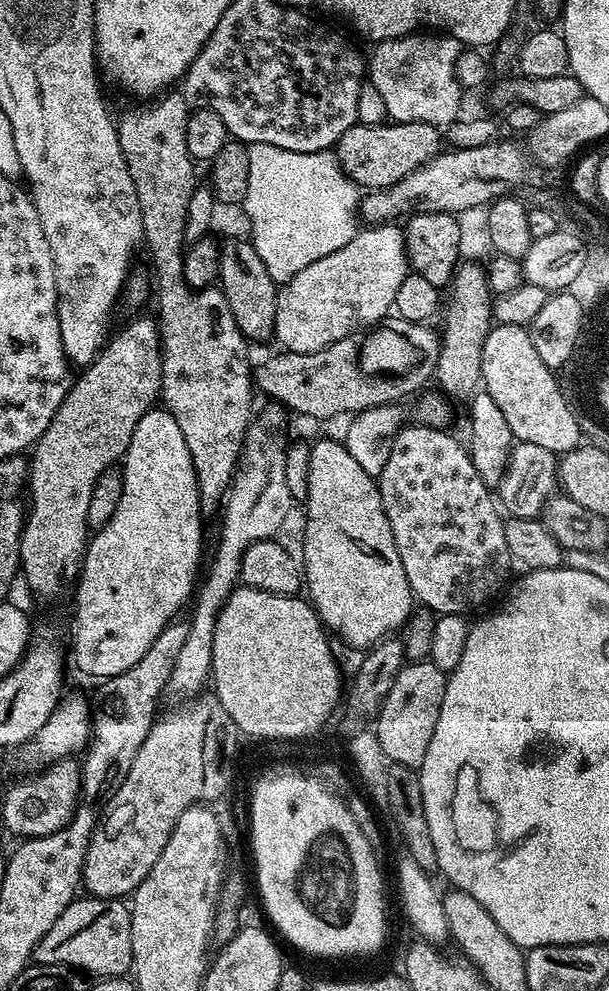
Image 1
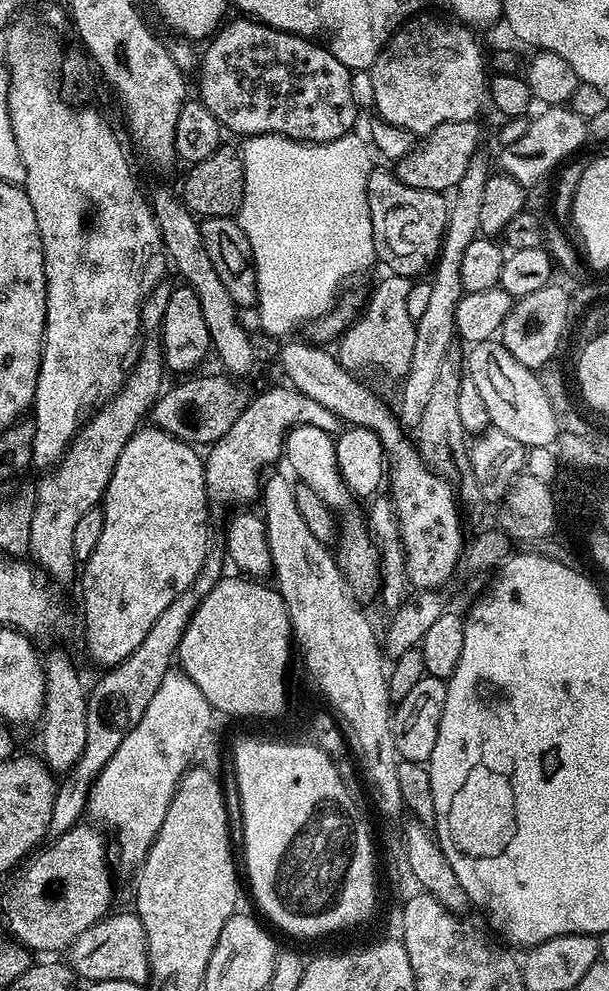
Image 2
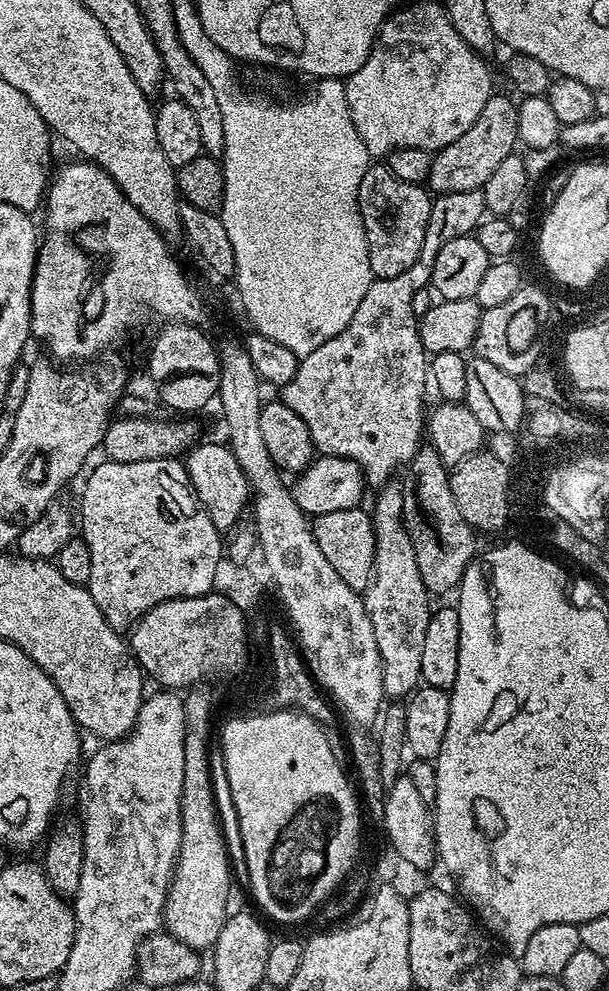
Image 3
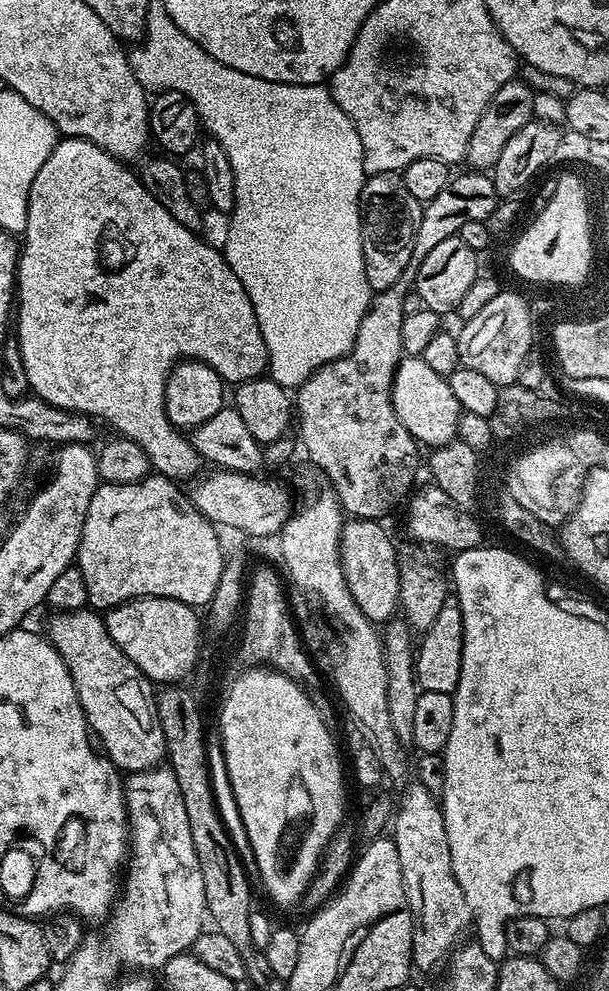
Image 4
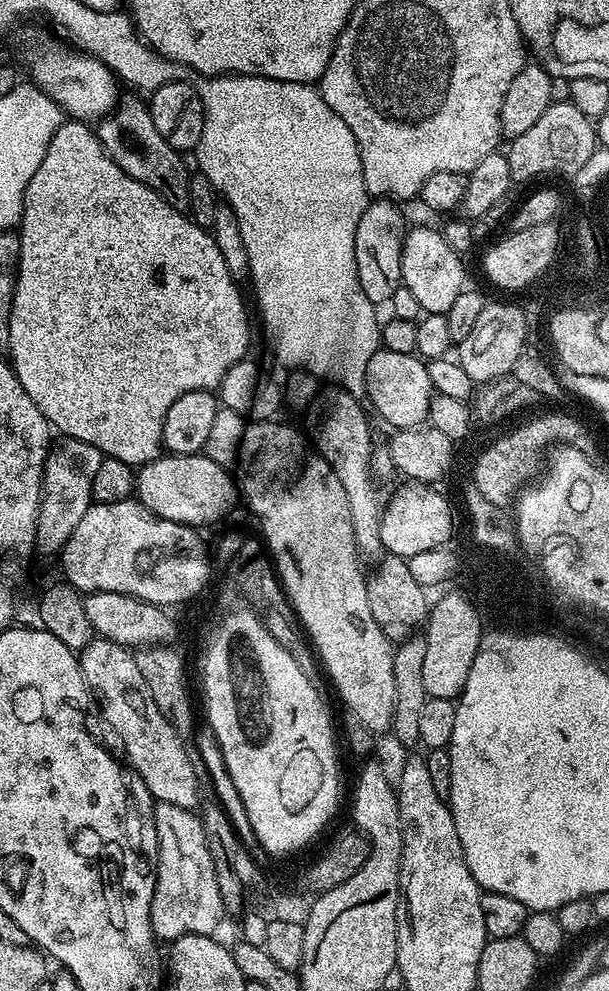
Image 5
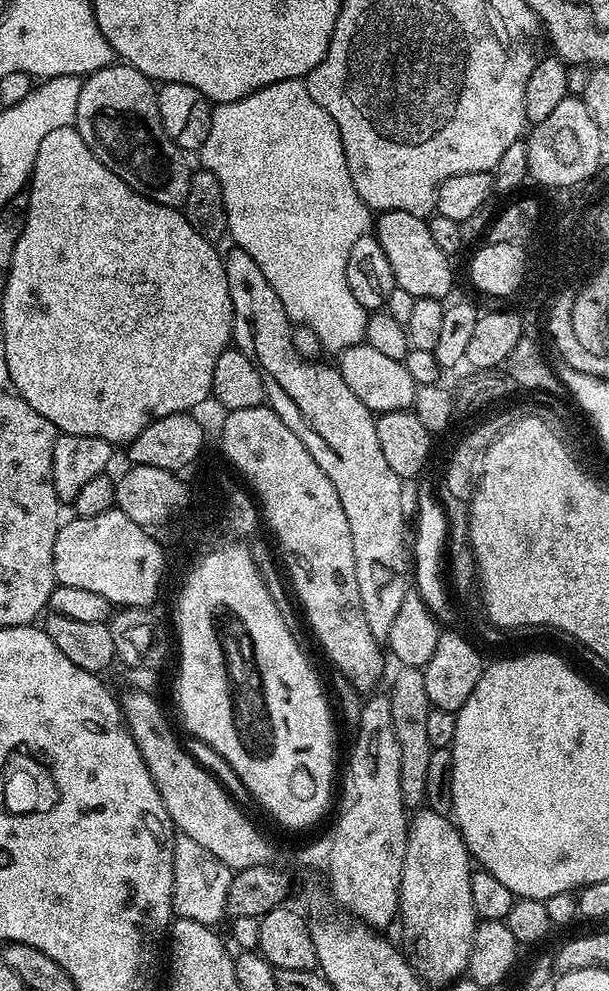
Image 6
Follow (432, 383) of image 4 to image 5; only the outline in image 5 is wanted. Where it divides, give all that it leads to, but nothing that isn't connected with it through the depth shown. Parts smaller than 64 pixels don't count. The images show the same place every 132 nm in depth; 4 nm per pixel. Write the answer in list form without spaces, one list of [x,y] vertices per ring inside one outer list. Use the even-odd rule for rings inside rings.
[[[381,347],[370,358],[366,370],[366,396],[372,399],[376,412],[389,424],[389,429],[418,428],[427,421],[434,395],[428,365],[415,354],[398,354]]]

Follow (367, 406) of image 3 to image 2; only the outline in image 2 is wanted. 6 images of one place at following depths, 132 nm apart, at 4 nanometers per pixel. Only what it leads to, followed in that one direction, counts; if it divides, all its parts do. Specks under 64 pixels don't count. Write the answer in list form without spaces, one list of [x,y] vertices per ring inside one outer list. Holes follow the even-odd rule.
[[[388,274],[385,277],[369,294],[368,301],[362,304],[359,315],[344,329],[335,345],[337,348],[334,348],[334,355],[340,365],[353,374],[361,374],[367,368],[373,368],[374,371],[400,382],[408,375],[410,358],[414,358],[416,321],[410,318],[410,310],[406,307],[406,298],[413,281],[407,276]],[[291,386],[285,388],[268,388],[245,403],[242,414],[207,449],[204,461],[204,485],[208,495],[208,503],[213,509],[224,508],[227,504],[244,506],[247,500],[257,499],[262,488],[260,467],[272,464],[284,454],[284,439],[288,432],[298,426],[318,426],[318,430],[335,433],[338,418],[326,406],[314,402],[306,394],[296,391]]]

